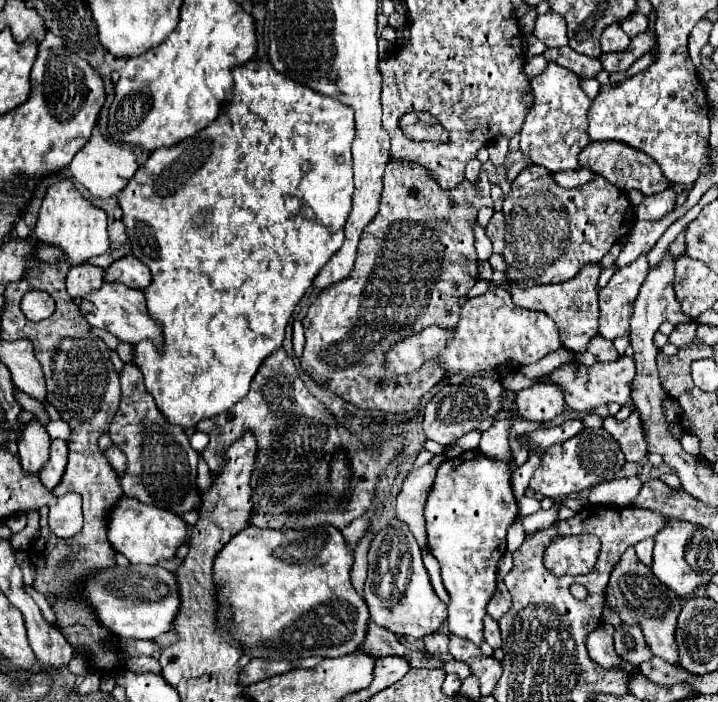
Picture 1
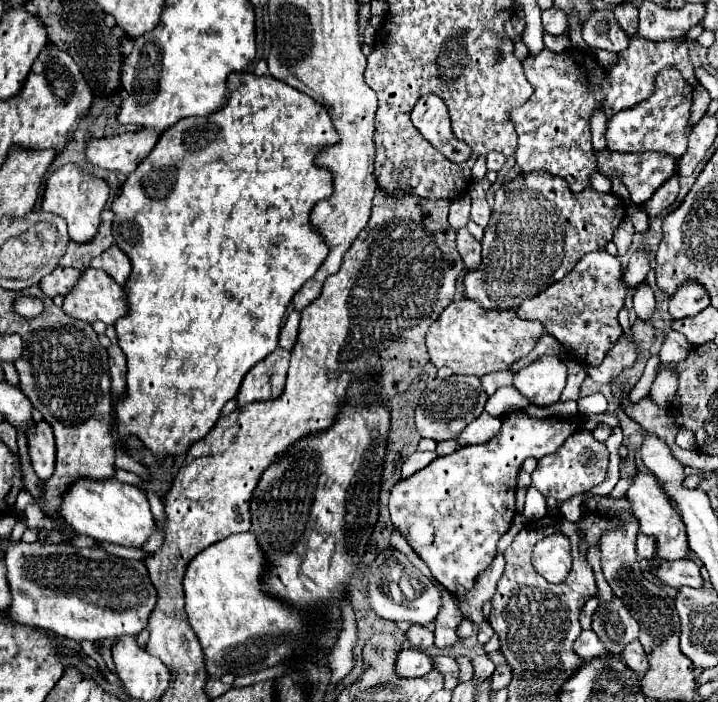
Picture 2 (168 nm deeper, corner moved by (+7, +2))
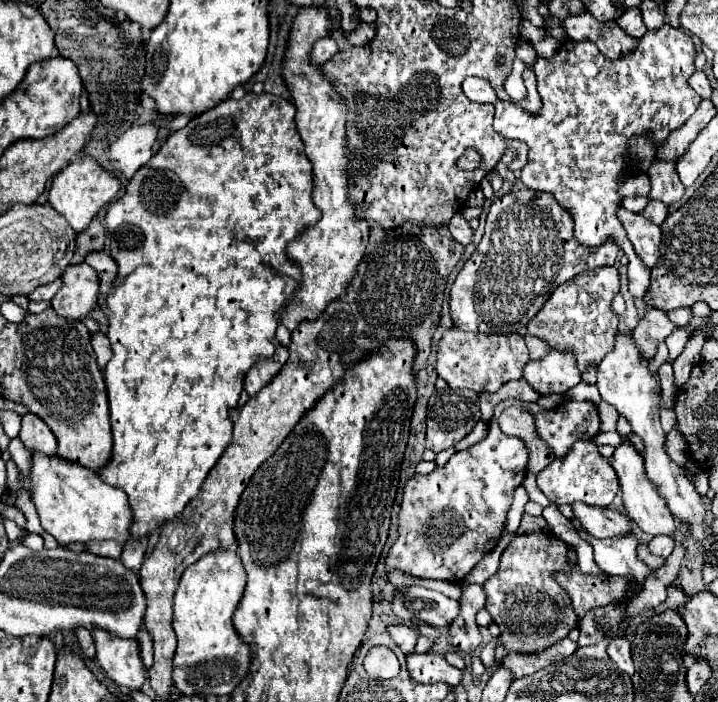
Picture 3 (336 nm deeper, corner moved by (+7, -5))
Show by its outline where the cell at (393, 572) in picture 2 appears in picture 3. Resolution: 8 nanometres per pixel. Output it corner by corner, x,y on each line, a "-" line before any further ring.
410,586
396,592
392,610
402,620
418,618
424,624
430,624
434,628
444,628
456,618
460,610
460,602
440,592
426,590
422,586

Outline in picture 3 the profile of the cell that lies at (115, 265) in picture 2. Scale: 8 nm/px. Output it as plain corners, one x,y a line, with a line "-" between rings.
104,250
88,254
84,262
90,264
98,272
98,278
100,278
100,298
102,298
100,302
104,302
104,298
106,298
106,294
108,294
114,278
116,278
116,262

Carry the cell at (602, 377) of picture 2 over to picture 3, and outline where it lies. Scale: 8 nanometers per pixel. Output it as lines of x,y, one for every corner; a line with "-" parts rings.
652,308
634,328
634,340
638,344
638,348
642,350
644,358
654,358
656,354
656,346
658,342
662,342
668,334
672,334
678,326
674,322
670,322
668,314

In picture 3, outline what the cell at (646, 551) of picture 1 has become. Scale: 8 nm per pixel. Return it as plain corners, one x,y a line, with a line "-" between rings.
656,536
648,542
648,548
652,550
652,554
656,556
662,556
662,558
668,558
672,554
672,548
674,548
674,538
672,536

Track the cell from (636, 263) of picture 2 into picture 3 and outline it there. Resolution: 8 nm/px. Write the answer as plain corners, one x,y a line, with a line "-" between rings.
620,208
618,218
626,228
628,240
632,242
636,254
644,260
648,268
654,268
660,256
660,226
652,224
650,218
644,218
636,212
628,212
624,208

